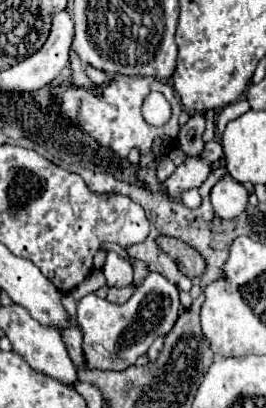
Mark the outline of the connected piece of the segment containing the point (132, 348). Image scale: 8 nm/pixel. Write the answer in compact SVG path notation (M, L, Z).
M151 271L143 283L135 289L131 299L123 305L99 299L95 293L85 295L77 303L77 325L83 331L85 359L91 369L113 369L121 371L135 363L137 357L145 355L149 345L159 335L167 335L179 317L179 289L167 277Z

